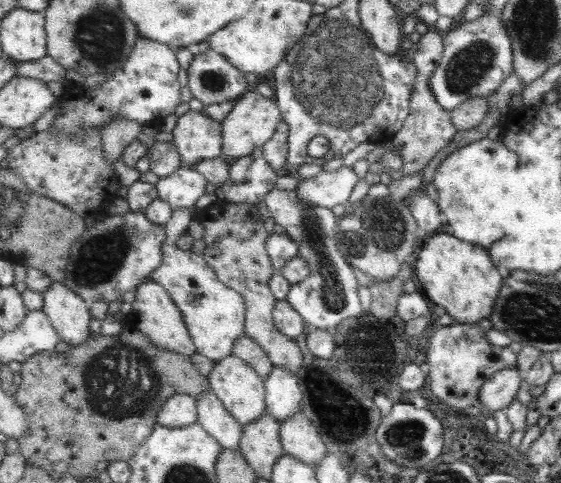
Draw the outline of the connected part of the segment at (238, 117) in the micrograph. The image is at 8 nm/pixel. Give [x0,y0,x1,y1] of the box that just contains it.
[222,90,284,157]

